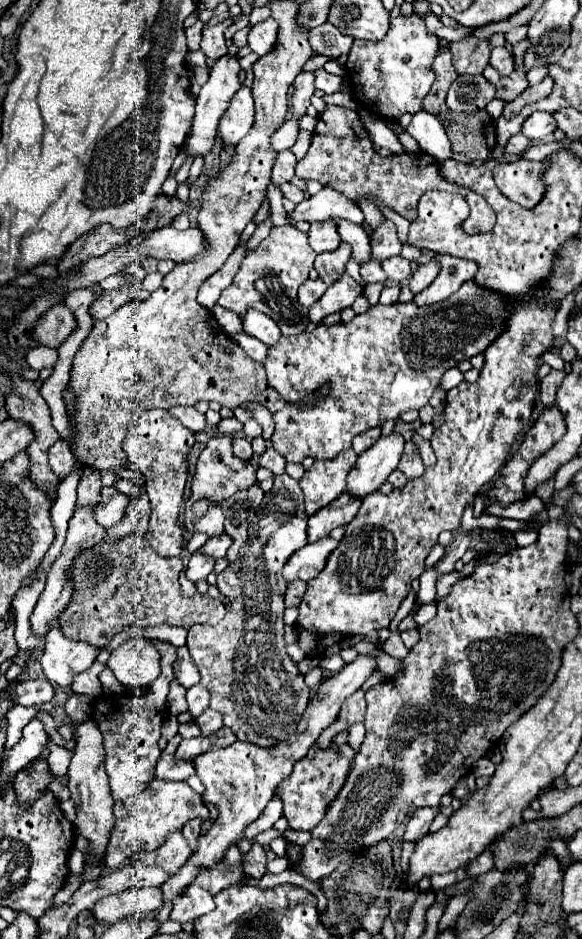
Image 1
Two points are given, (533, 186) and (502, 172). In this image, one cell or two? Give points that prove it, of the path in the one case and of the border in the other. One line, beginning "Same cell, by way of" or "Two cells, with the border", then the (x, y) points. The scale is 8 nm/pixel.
Same cell, by way of (514, 181), (506, 169)

